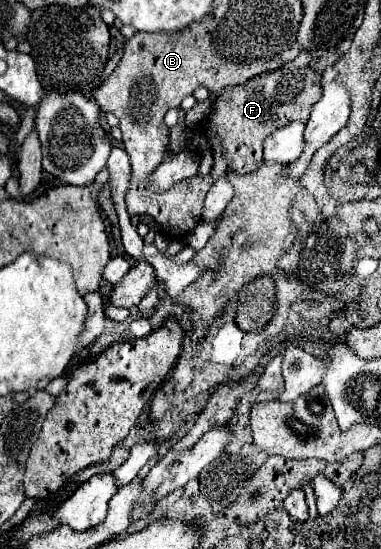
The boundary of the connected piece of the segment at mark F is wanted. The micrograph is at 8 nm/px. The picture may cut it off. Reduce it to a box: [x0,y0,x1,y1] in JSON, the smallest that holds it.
[196,50,322,174]

